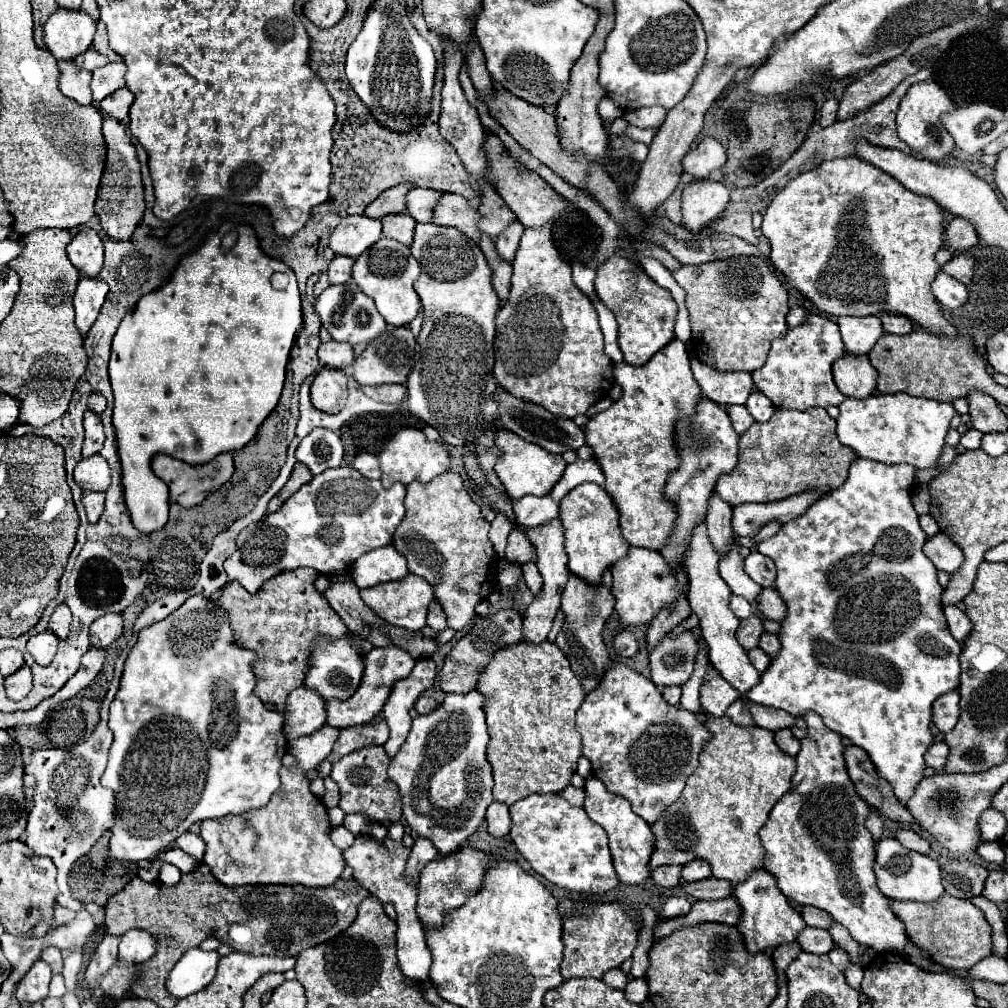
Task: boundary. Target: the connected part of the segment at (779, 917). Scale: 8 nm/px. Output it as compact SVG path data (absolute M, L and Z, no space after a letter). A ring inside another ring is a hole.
M755 869L749 879L735 887L733 897L741 907L741 917L735 927L743 935L745 949L751 955L761 953L765 949L775 949L781 943L795 941L797 935L805 929L803 917L787 903L787 897L777 889L775 879L771 879L771 873L765 869Z

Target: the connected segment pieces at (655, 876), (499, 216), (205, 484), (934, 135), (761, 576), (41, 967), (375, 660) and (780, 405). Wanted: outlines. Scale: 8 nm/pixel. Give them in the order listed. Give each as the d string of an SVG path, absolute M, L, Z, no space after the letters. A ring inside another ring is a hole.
M663 865L651 871L651 879L659 885L659 887L677 887L679 879L681 879L681 867L679 865Z
M481 183L479 213L481 213L479 229L493 239L499 237L503 229L515 221L515 213L507 207L507 203L489 183Z
M223 453L223 455L217 455L215 459L211 459L209 463L203 463L203 465L189 465L189 463L183 463L171 455L155 455L153 457L153 471L159 479L163 479L169 487L169 495L171 495L171 501L179 503L181 507L195 507L199 505L207 495L211 495L213 491L217 491L223 483L227 483L233 475L233 453Z
M921 81L909 87L905 97L899 103L897 109L897 133L899 137L915 149L917 157L929 159L929 161L945 161L953 151L953 139L947 133L947 129L941 123L941 115L947 111L953 111L955 105L951 97L945 93L943 87L939 87L935 81Z
M757 551L745 559L745 571L761 587L773 587L775 583L775 563Z
M39 959L17 983L15 997L19 1001L29 1001L29 1003L43 1001L49 991L49 981L51 981L51 967Z
M389 645L389 647L373 647L367 655L365 655L365 673L363 673L363 679L361 679L361 685L359 689L355 691L353 697L349 697L347 701L337 701L337 699L329 699L325 703L327 707L327 725L331 727L337 727L337 729L345 729L345 727L353 727L353 725L365 725L369 723L377 713L383 711L383 705L391 693L391 687L395 681L407 677L411 673L415 665L415 659L395 647L395 645Z
M809 315L809 319L787 331L787 335L771 343L767 361L763 367L753 371L755 387L767 395L777 409L811 409L811 407L829 407L841 405L845 395L837 389L833 381L831 365L845 351L845 345L839 335L835 321L825 319L823 315Z

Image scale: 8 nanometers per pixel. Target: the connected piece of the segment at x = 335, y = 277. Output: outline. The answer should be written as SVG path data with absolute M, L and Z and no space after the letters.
M335 255L333 261L329 263L329 281L333 285L339 283L347 283L351 279L351 265L355 263L355 259L351 257L343 257L343 255Z

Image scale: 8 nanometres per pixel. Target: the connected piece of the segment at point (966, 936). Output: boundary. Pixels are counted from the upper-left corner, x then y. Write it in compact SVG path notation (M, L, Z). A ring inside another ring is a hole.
M943 893L931 903L891 901L891 909L905 923L909 939L913 939L917 947L925 949L937 963L943 963L947 969L965 971L991 955L991 925L987 923L983 911L979 911L967 899L957 899Z

